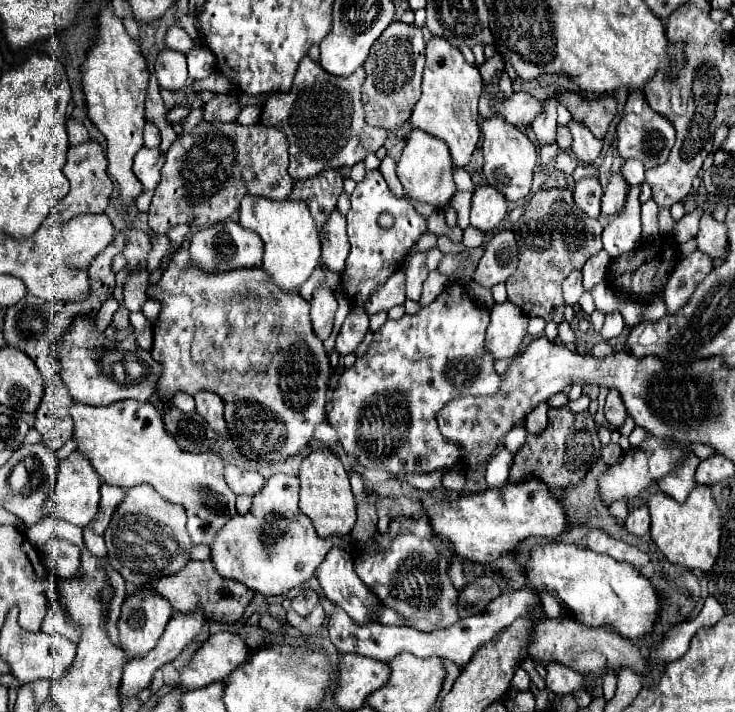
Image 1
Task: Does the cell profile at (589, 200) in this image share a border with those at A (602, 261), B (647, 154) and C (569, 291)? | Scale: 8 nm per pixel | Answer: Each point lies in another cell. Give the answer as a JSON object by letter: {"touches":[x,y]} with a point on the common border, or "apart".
{"A":"apart","B":"apart","C":"apart"}

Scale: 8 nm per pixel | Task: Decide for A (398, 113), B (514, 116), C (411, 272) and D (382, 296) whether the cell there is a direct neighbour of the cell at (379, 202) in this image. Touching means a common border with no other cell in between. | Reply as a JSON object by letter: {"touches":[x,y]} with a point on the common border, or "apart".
{"A":"apart","B":"apart","C":{"touches":[404,260]},"D":{"touches":[382,285]}}

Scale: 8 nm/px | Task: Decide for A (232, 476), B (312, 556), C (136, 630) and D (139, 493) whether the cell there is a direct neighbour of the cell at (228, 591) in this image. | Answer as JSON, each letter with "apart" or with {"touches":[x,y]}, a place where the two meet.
{"A":"apart","B":{"touches":[230,577]},"C":{"touches":[162,596]},"D":{"touches":[169,575]}}

